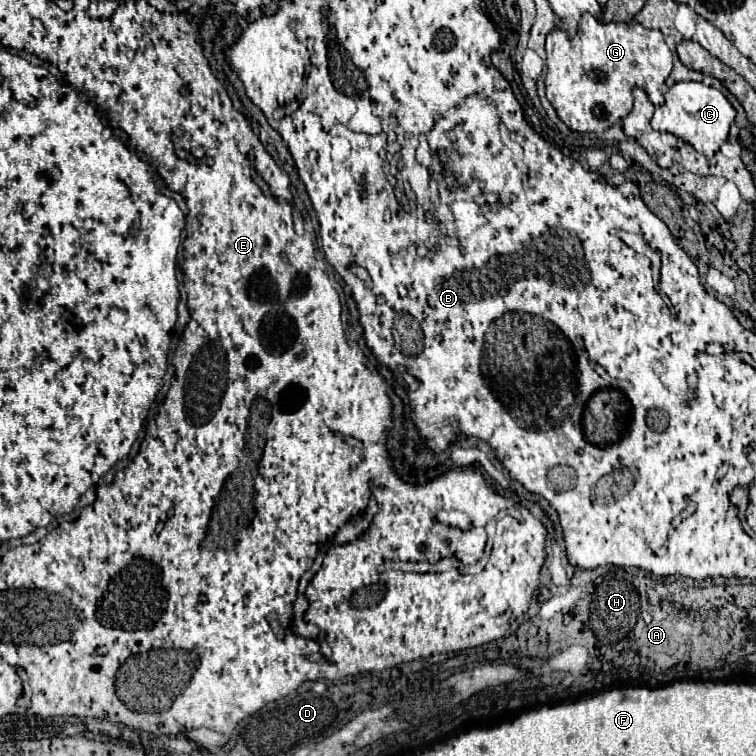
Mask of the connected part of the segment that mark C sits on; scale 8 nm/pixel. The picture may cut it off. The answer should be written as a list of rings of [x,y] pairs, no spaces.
[[[677,82],[665,92],[665,104],[655,108],[651,126],[659,132],[669,132],[681,138],[683,142],[691,144],[697,152],[711,158],[727,140],[735,114],[735,108],[719,90],[705,86],[703,82]]]

